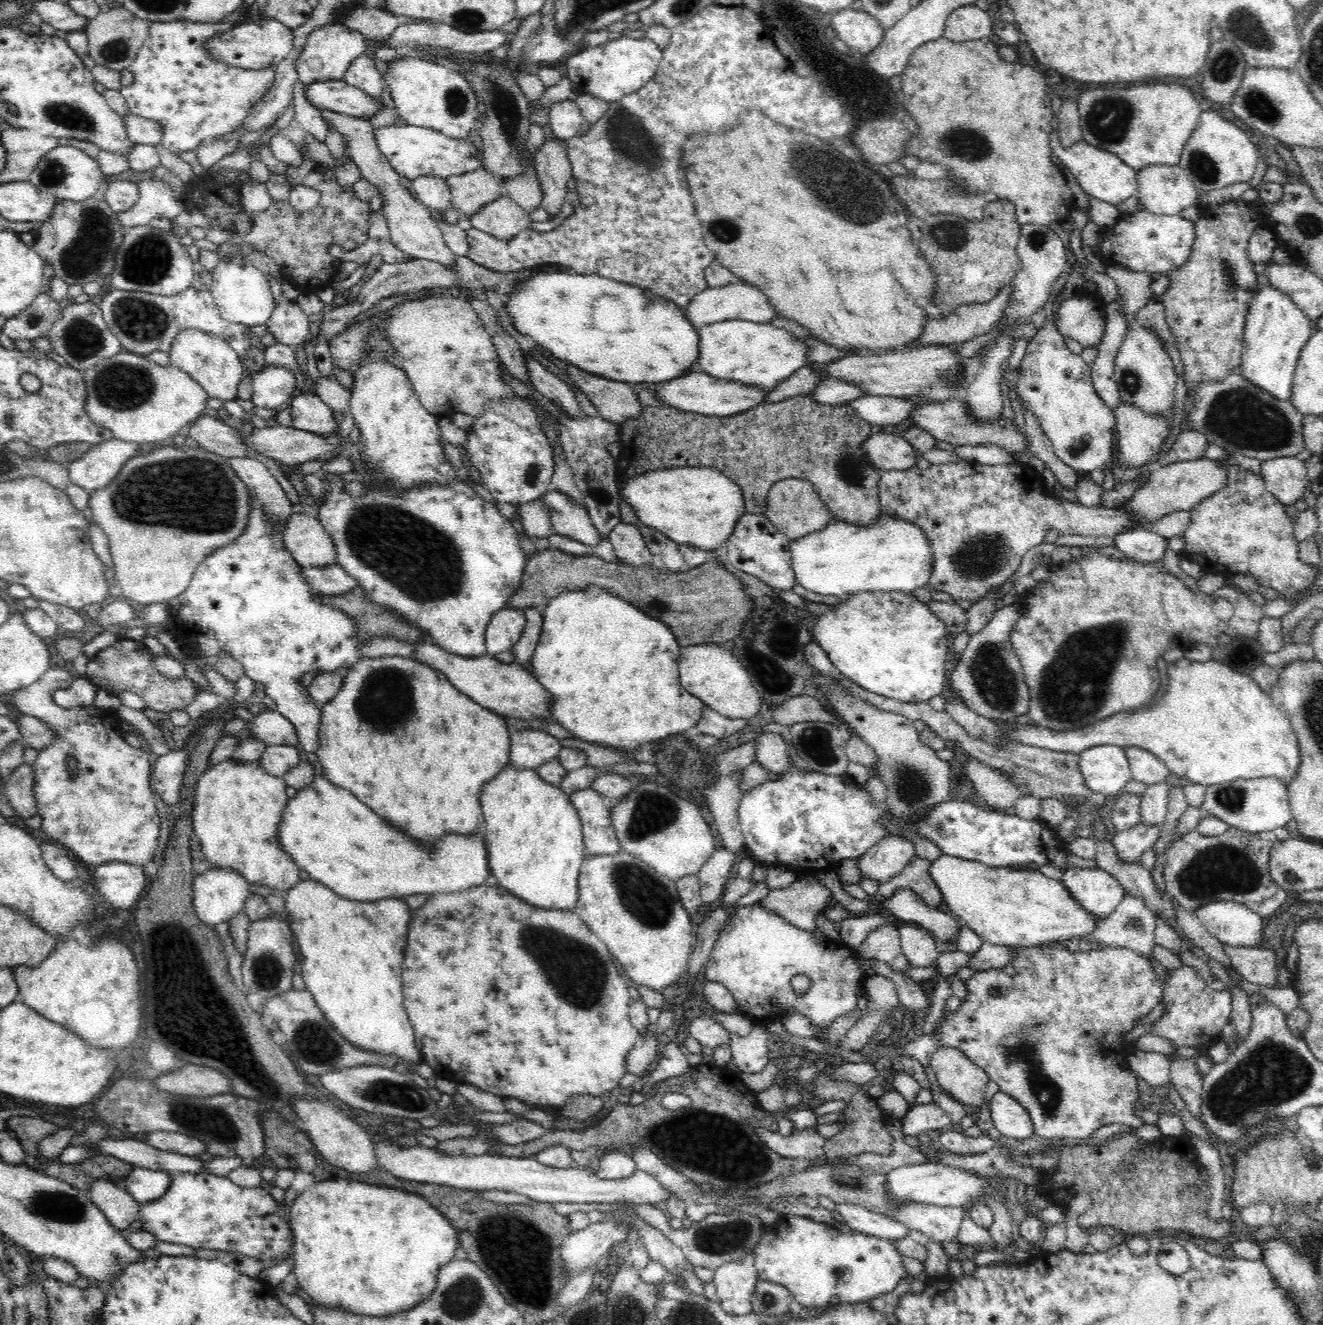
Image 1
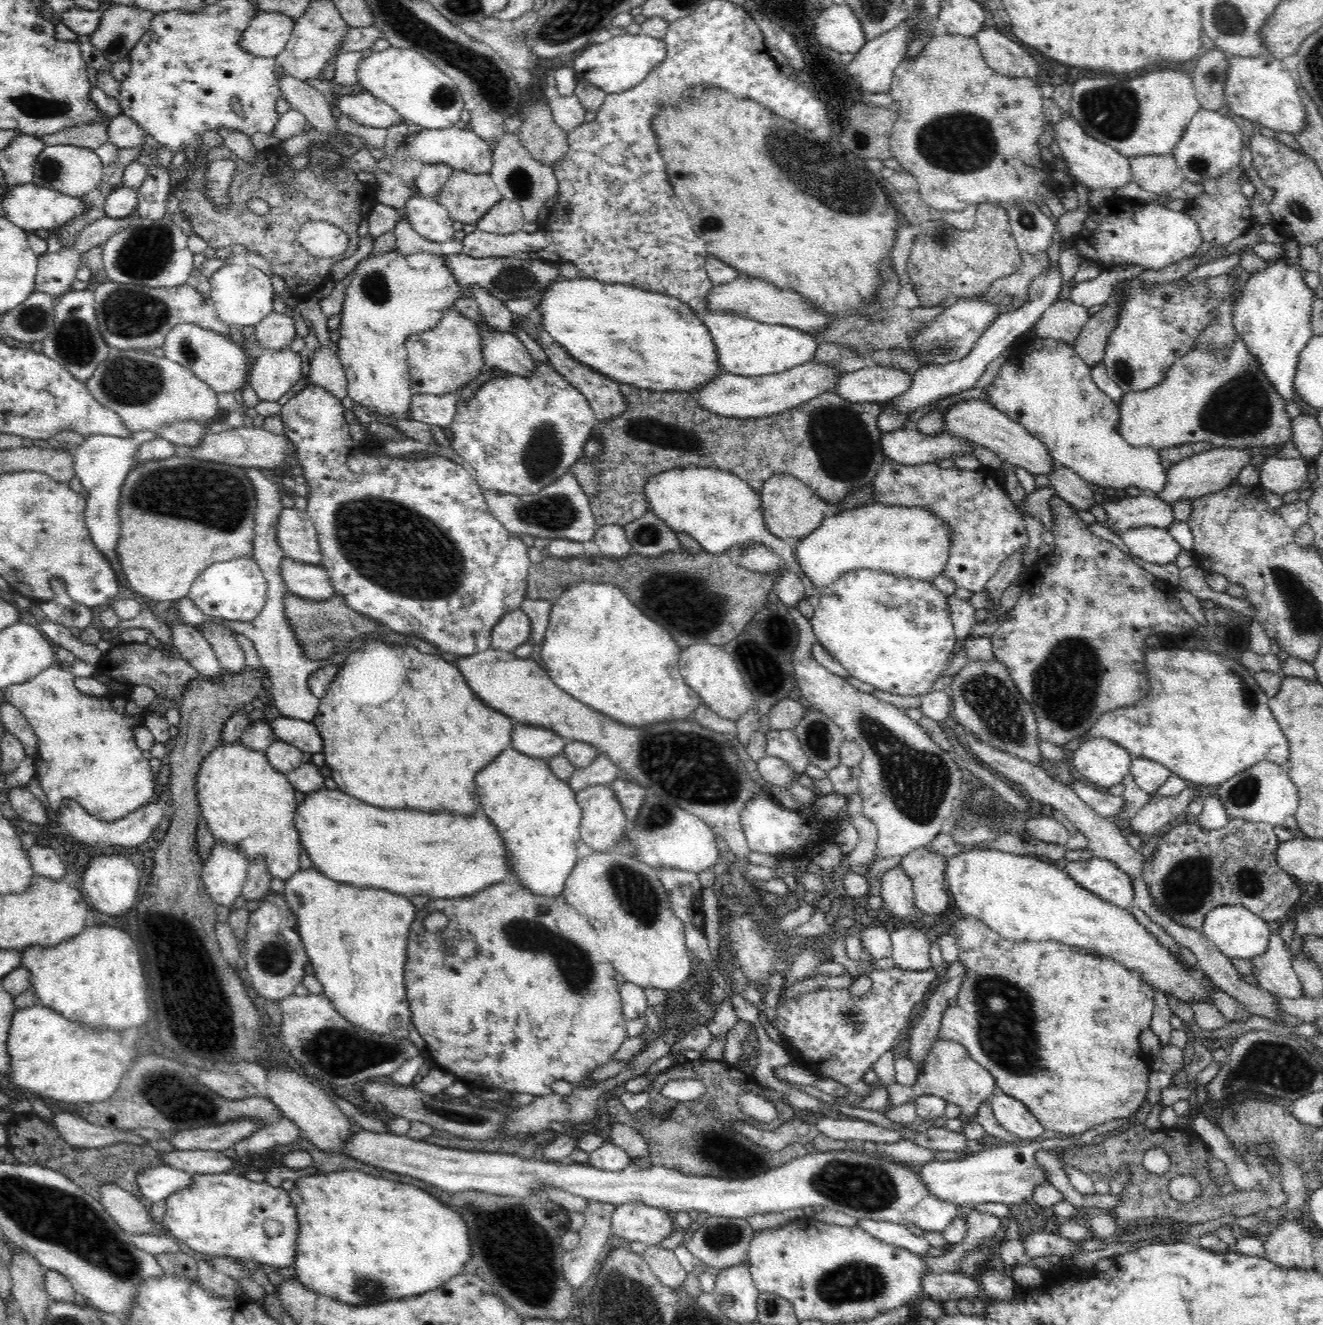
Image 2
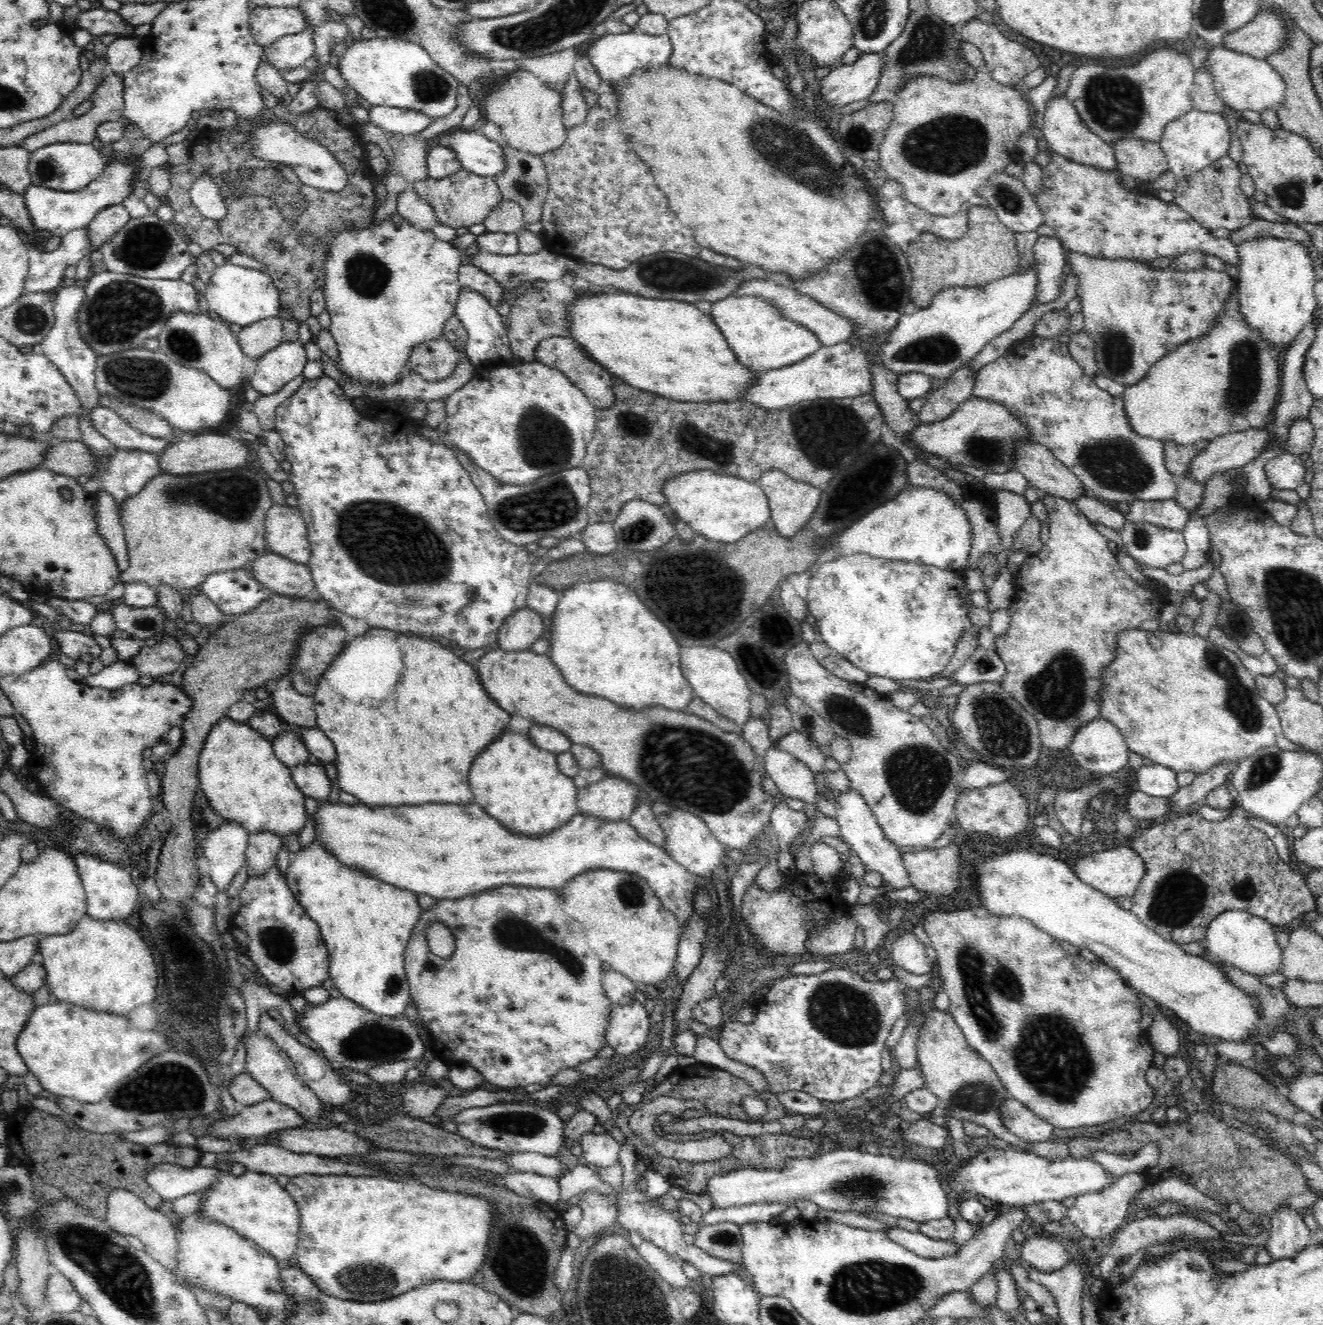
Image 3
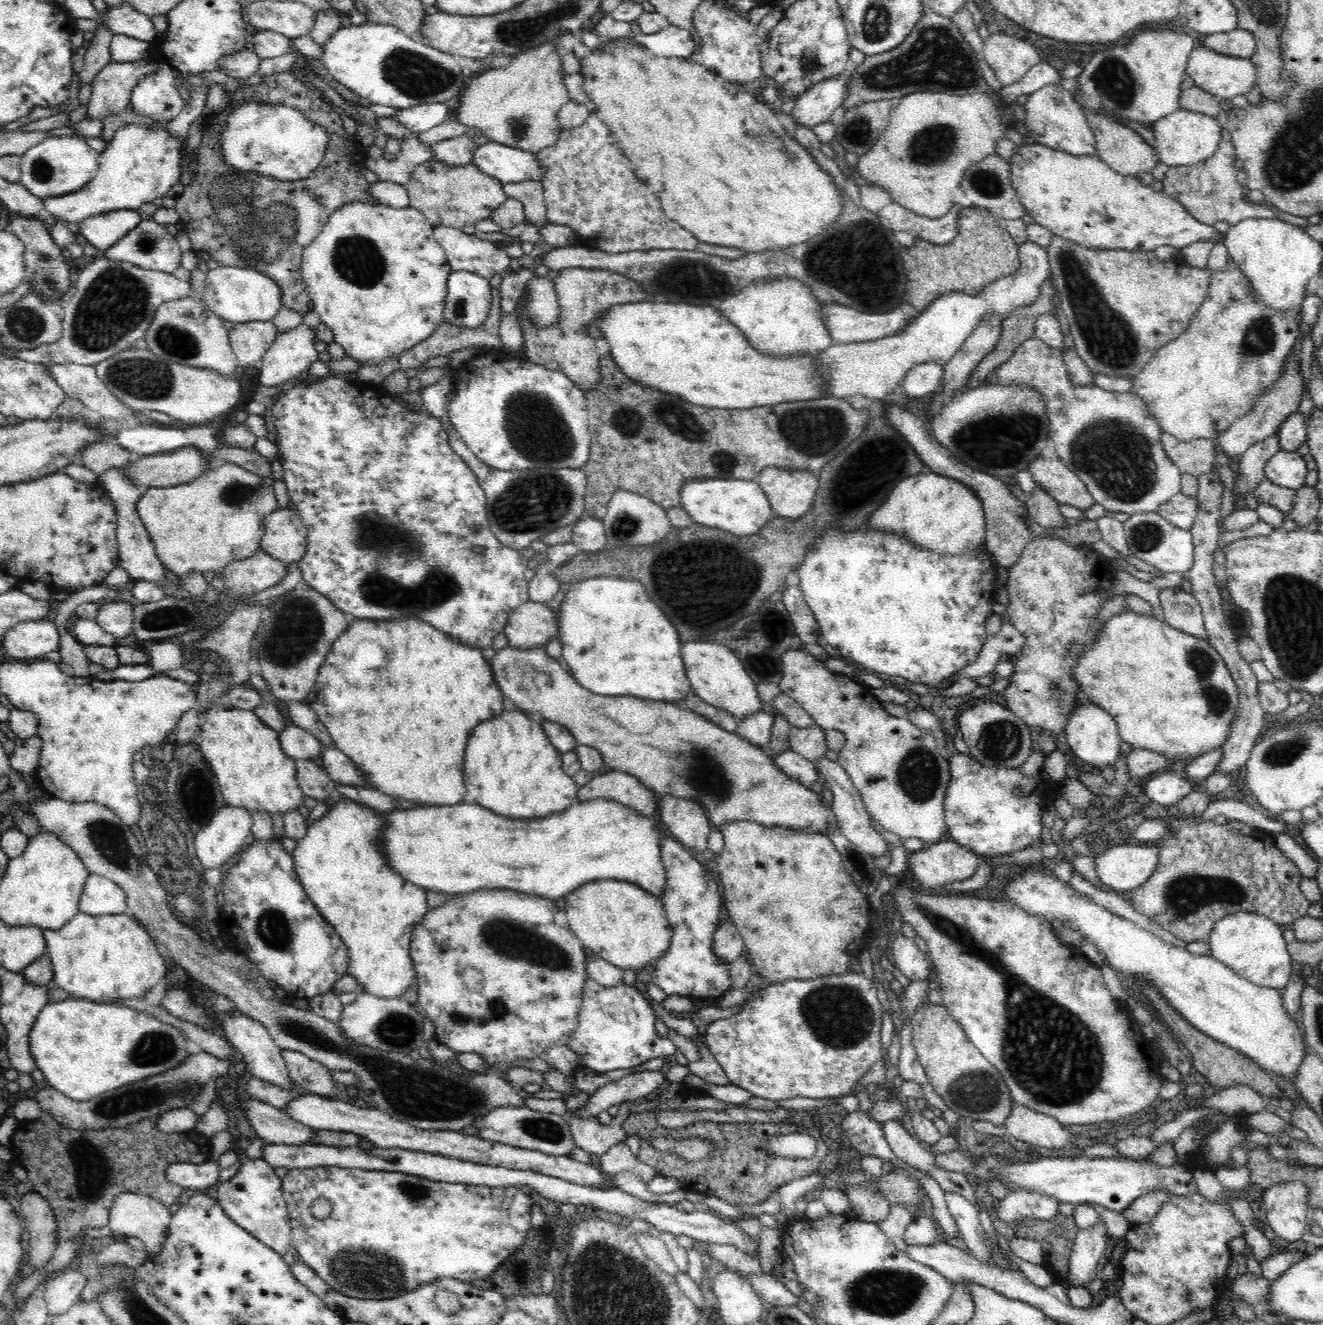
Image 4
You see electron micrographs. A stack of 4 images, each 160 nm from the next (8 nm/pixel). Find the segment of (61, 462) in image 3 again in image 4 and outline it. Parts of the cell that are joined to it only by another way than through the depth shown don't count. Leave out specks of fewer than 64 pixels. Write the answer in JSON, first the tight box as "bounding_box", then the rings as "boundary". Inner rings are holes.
{"bounding_box":[77,440,135,475],"boundary":[[[105,440],[84,446],[77,463],[99,475],[107,468],[124,466],[135,459],[134,454],[120,447],[116,440]]]}

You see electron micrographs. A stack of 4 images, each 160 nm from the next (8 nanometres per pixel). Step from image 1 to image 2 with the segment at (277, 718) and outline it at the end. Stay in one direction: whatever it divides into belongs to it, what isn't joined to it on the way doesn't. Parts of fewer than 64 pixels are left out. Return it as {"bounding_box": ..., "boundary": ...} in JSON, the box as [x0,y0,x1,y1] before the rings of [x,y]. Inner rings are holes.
{"bounding_box":[269,715,323,754],"boundary":[[[282,715],[269,723],[278,739],[293,744],[303,752],[322,754],[323,740],[313,721],[293,719]]]}

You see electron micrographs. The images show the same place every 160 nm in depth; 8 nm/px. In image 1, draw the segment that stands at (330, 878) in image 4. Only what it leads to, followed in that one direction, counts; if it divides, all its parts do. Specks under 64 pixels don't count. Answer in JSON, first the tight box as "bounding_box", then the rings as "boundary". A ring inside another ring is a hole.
{"bounding_box":[283,878,422,1063],"boundary":[[[312,878],[299,880],[283,897],[287,922],[296,936],[296,950],[304,956],[302,978],[332,1027],[360,1050],[397,1056],[408,1063],[422,1062],[420,1050],[414,1044],[415,1031],[404,1010],[402,998],[402,962],[413,910],[401,898],[375,901],[342,898],[334,890]]]}

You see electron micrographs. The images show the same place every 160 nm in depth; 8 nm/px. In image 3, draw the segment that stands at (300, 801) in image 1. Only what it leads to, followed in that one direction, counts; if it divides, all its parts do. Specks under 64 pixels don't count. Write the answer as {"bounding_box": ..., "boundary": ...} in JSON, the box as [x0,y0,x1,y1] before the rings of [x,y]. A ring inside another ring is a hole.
{"bounding_box":[314,801,696,929],"boundary":[[[321,801],[314,816],[317,842],[331,852],[344,866],[361,870],[376,880],[412,890],[416,895],[426,894],[434,899],[458,899],[481,893],[494,886],[516,885],[536,889],[559,890],[577,874],[590,869],[610,869],[636,873],[646,879],[662,902],[674,914],[679,927],[684,929],[693,918],[696,896],[696,875],[678,864],[664,849],[642,838],[629,820],[606,822],[576,812],[570,822],[552,830],[546,836],[527,836],[504,830],[501,822],[488,816],[478,804],[448,806],[428,804],[416,806],[368,806],[364,803],[348,805],[344,802]]]}

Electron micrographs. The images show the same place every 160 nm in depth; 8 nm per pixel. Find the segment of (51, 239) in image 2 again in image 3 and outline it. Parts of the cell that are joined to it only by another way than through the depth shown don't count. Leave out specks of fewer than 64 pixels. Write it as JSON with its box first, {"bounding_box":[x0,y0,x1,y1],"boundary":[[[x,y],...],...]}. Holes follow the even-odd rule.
{"bounding_box":[23,158,139,236],"boundary":[[[139,158],[136,163],[124,163],[123,160],[114,160],[105,166],[100,178],[90,182],[86,188],[76,192],[64,192],[45,186],[30,185],[23,194],[26,208],[30,213],[32,225],[36,225],[46,236],[60,236],[78,228],[90,225],[99,210],[105,209],[112,204],[123,204],[133,187],[133,176],[139,169]]]}

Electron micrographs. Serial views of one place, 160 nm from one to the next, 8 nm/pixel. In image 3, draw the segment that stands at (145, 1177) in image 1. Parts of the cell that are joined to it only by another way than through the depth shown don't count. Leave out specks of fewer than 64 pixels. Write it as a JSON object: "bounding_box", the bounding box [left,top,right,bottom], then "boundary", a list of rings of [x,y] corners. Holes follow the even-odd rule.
{"bounding_box":[146,1164,222,1201],"boundary":[[[160,1164],[148,1176],[146,1182],[164,1201],[172,1201],[180,1196],[188,1196],[207,1189],[222,1171],[215,1166],[196,1165],[192,1168],[176,1164]]]}

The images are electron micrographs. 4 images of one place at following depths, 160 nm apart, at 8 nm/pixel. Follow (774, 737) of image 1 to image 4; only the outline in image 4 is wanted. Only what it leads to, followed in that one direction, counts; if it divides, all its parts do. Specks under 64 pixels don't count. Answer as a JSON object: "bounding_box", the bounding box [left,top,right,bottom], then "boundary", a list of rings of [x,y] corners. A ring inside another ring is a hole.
{"bounding_box":[789,724,827,762],"boundary":[[[818,724],[808,728],[792,727],[789,732],[789,749],[807,758],[810,762],[820,760],[825,756],[827,740],[825,730]]]}

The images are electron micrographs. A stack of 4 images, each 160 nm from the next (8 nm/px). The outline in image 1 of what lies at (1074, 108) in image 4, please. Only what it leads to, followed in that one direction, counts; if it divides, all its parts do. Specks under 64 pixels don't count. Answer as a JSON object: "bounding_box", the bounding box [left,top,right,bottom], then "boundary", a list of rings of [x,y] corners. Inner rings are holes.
{"bounding_box":[1060,140,1137,206],"boundary":[[[1082,140],[1082,142],[1076,142],[1076,144],[1068,146],[1060,158],[1062,158],[1063,167],[1068,168],[1074,174],[1084,192],[1098,200],[1116,206],[1116,204],[1128,200],[1130,196],[1135,196],[1137,192],[1137,172],[1124,164],[1116,154],[1112,154],[1107,150],[1090,146],[1086,141]]]}

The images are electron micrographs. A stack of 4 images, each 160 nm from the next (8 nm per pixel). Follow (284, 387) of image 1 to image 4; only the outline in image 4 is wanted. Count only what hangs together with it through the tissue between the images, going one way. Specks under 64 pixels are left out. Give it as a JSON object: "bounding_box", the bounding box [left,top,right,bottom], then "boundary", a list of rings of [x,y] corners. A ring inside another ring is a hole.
{"bounding_box":[260,323,318,386],"boundary":[[[304,323],[294,330],[279,333],[261,358],[260,384],[279,386],[308,370],[318,360],[315,339],[316,332]]]}

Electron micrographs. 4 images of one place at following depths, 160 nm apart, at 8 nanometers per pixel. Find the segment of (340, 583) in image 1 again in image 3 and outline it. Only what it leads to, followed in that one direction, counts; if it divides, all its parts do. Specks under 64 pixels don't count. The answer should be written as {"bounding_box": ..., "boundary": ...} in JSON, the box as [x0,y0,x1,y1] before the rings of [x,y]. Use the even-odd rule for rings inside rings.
{"bounding_box":[250,553,316,597],"boundary":[[[275,553],[260,556],[251,562],[250,569],[258,582],[268,587],[269,594],[302,597],[316,588],[308,565],[298,564]]]}

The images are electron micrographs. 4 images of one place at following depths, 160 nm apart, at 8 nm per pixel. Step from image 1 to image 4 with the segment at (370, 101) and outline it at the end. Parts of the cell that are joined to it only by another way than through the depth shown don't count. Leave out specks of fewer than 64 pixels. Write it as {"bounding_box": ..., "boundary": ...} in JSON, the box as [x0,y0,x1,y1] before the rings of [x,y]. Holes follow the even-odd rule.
{"bounding_box":[391,102,452,132],"boundary":[[[422,102],[407,109],[398,109],[391,117],[412,132],[426,132],[442,124],[452,113],[445,102]]]}

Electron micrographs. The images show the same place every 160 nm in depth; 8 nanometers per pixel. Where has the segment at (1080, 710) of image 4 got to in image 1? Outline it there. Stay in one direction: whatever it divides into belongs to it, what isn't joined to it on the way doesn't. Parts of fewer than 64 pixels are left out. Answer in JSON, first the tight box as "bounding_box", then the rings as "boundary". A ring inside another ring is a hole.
{"bounding_box":[1079,745,1133,794],"boundary":[[[1116,745],[1083,750],[1079,754],[1079,770],[1089,790],[1098,794],[1120,794],[1133,779],[1125,750]]]}

